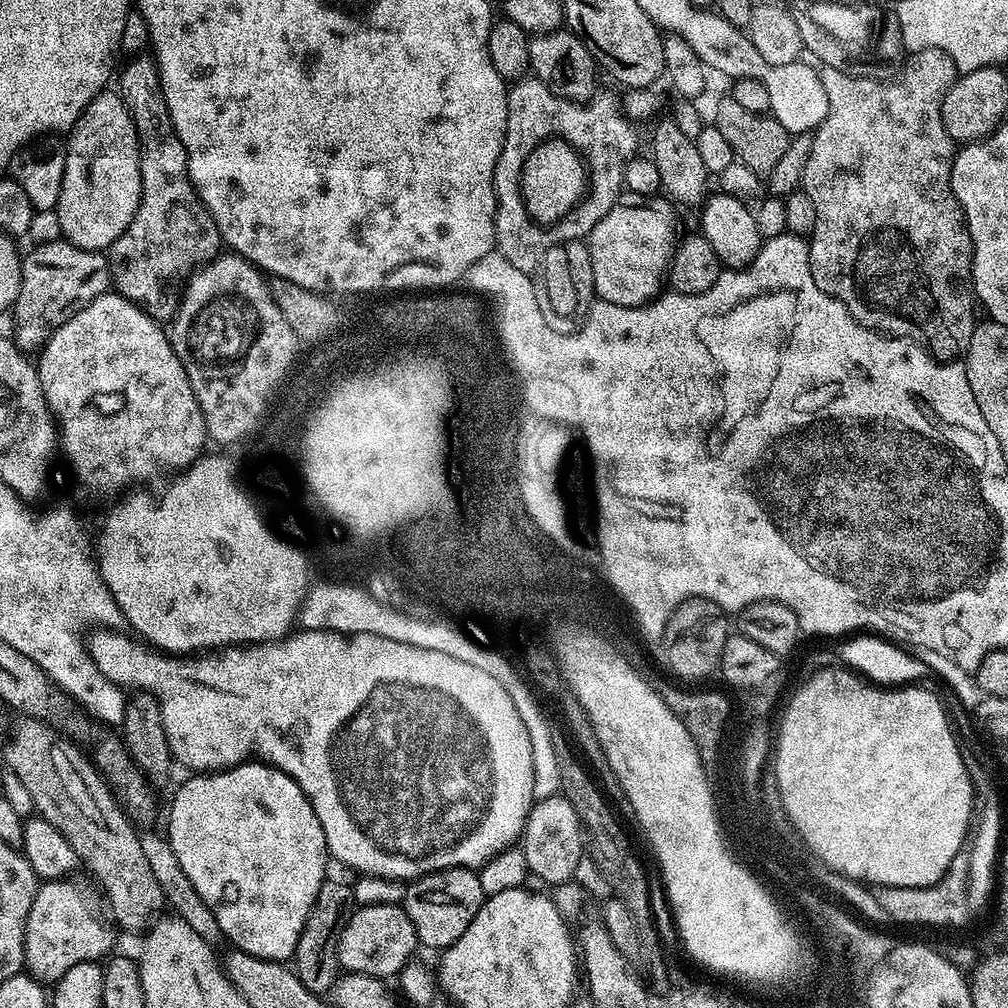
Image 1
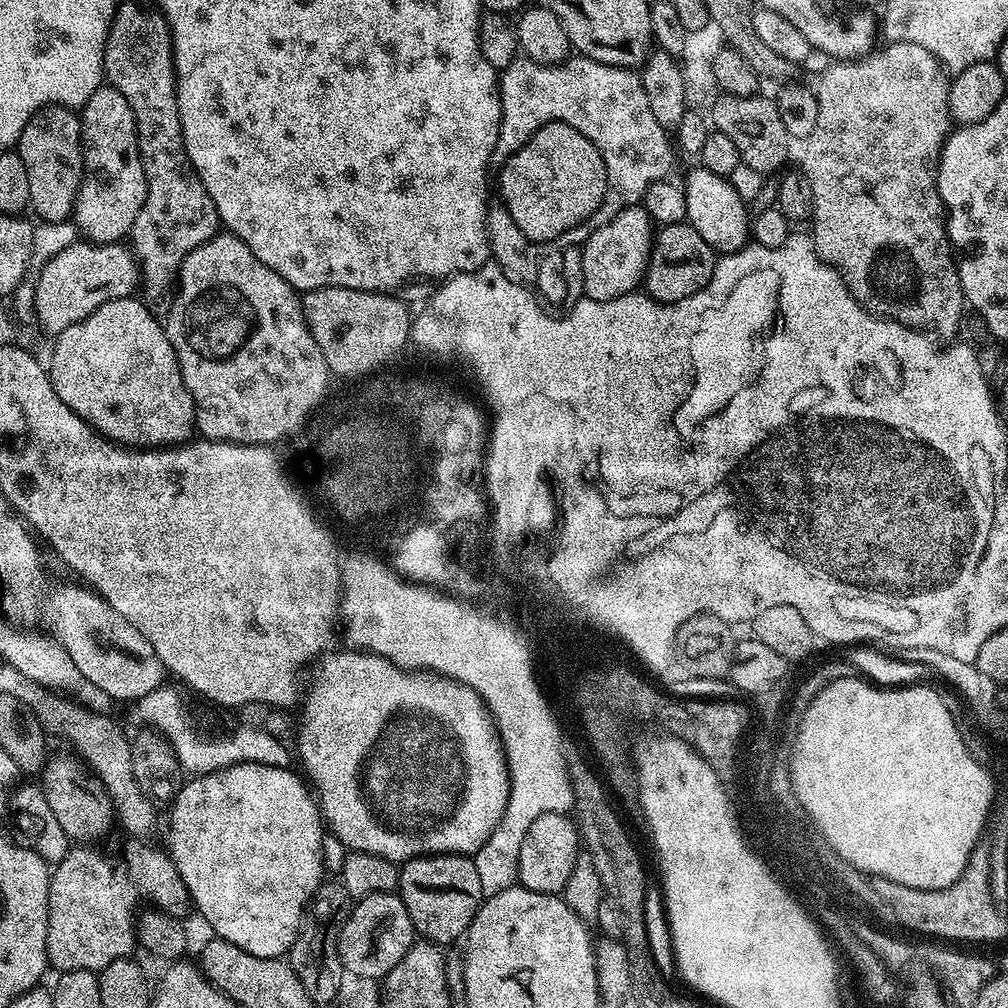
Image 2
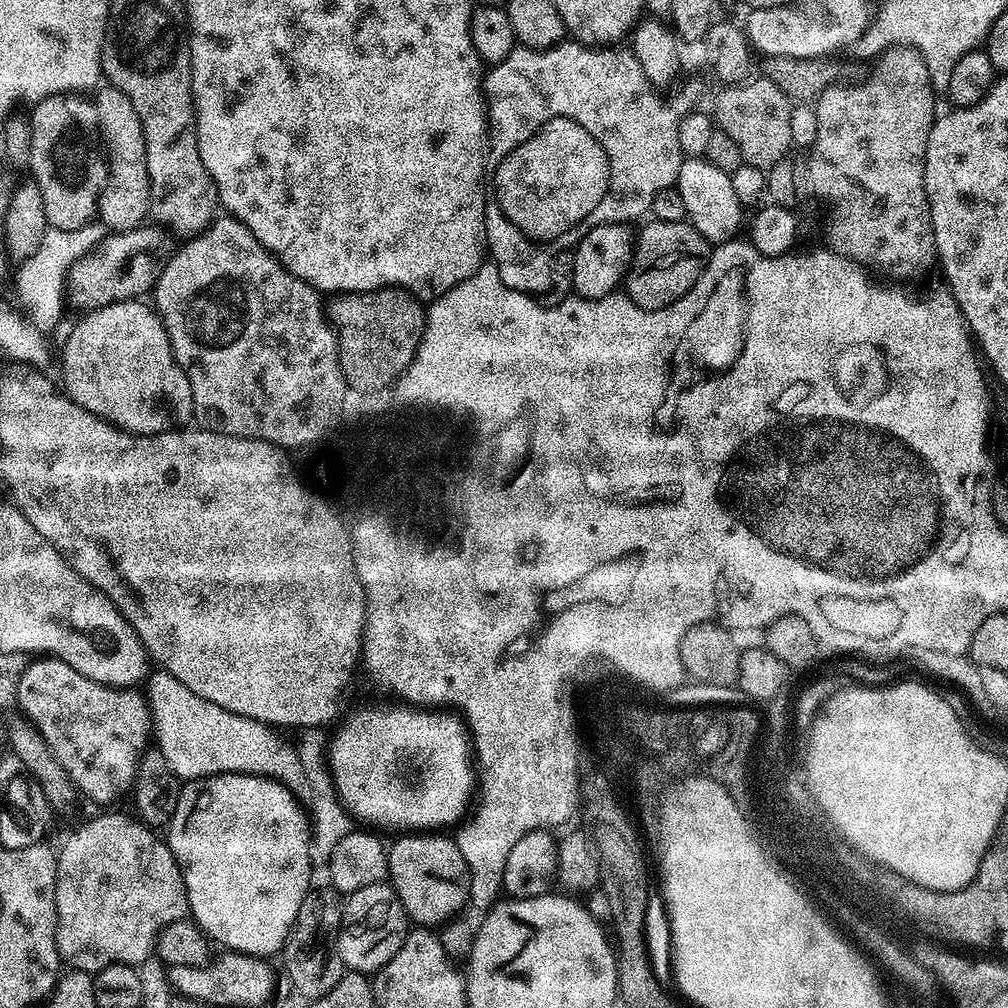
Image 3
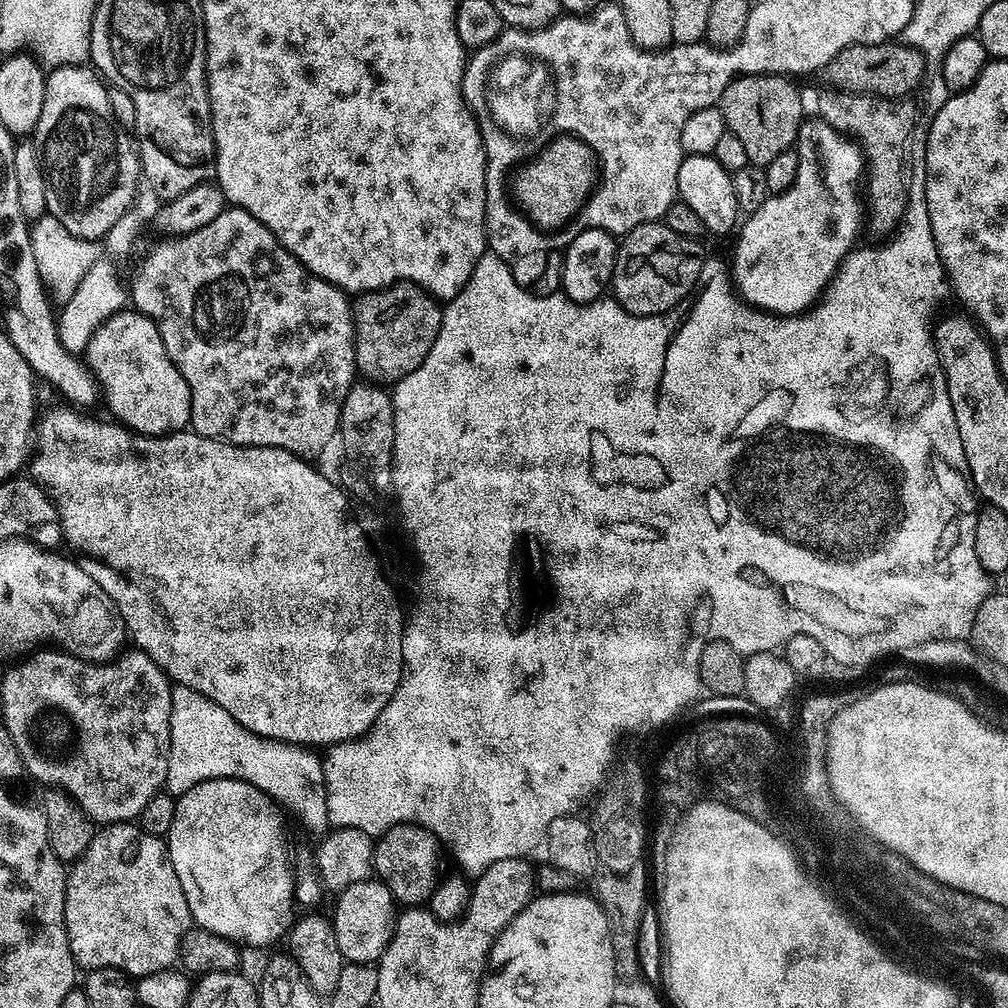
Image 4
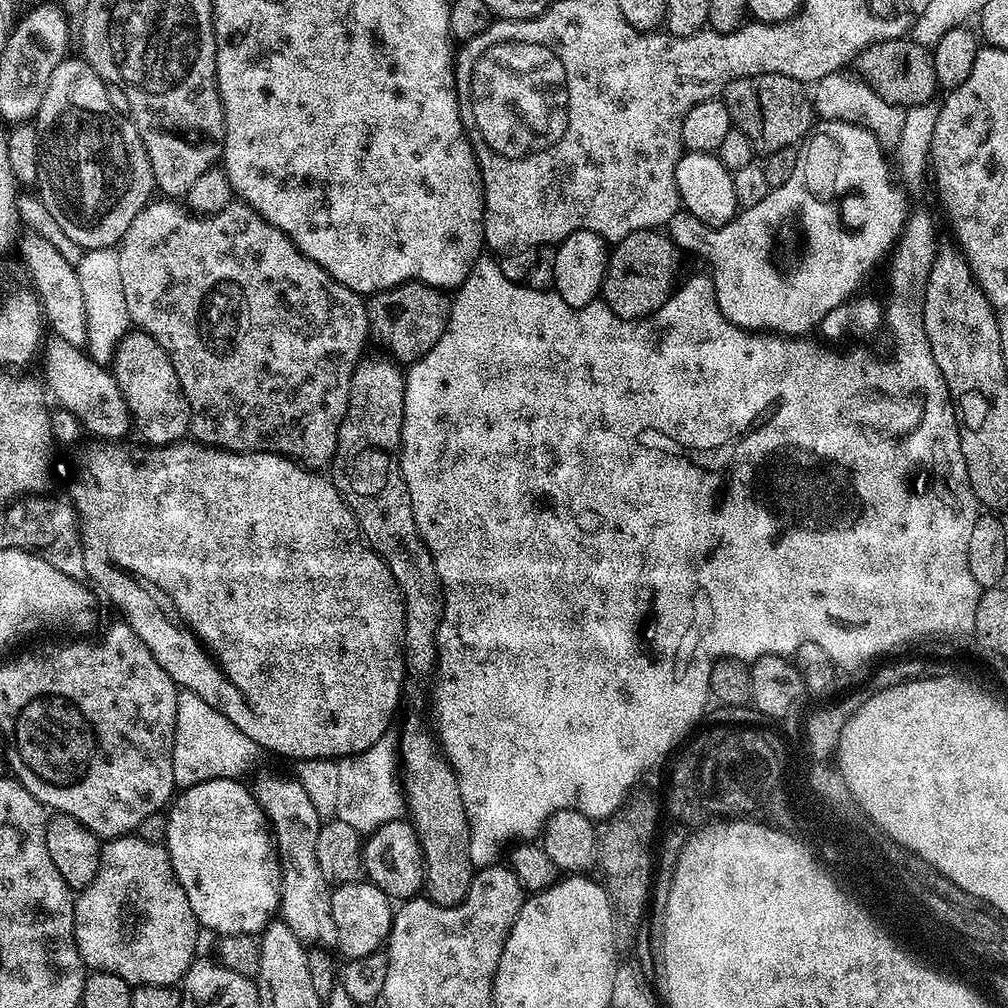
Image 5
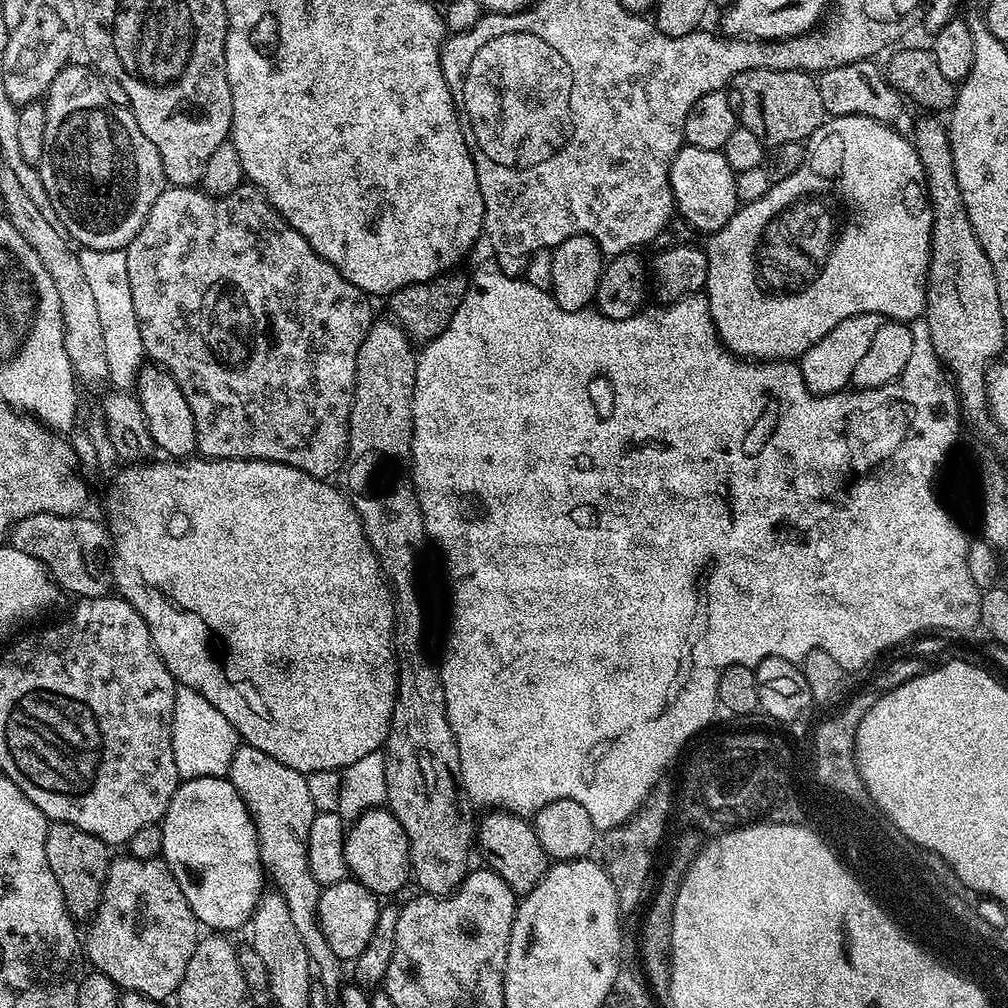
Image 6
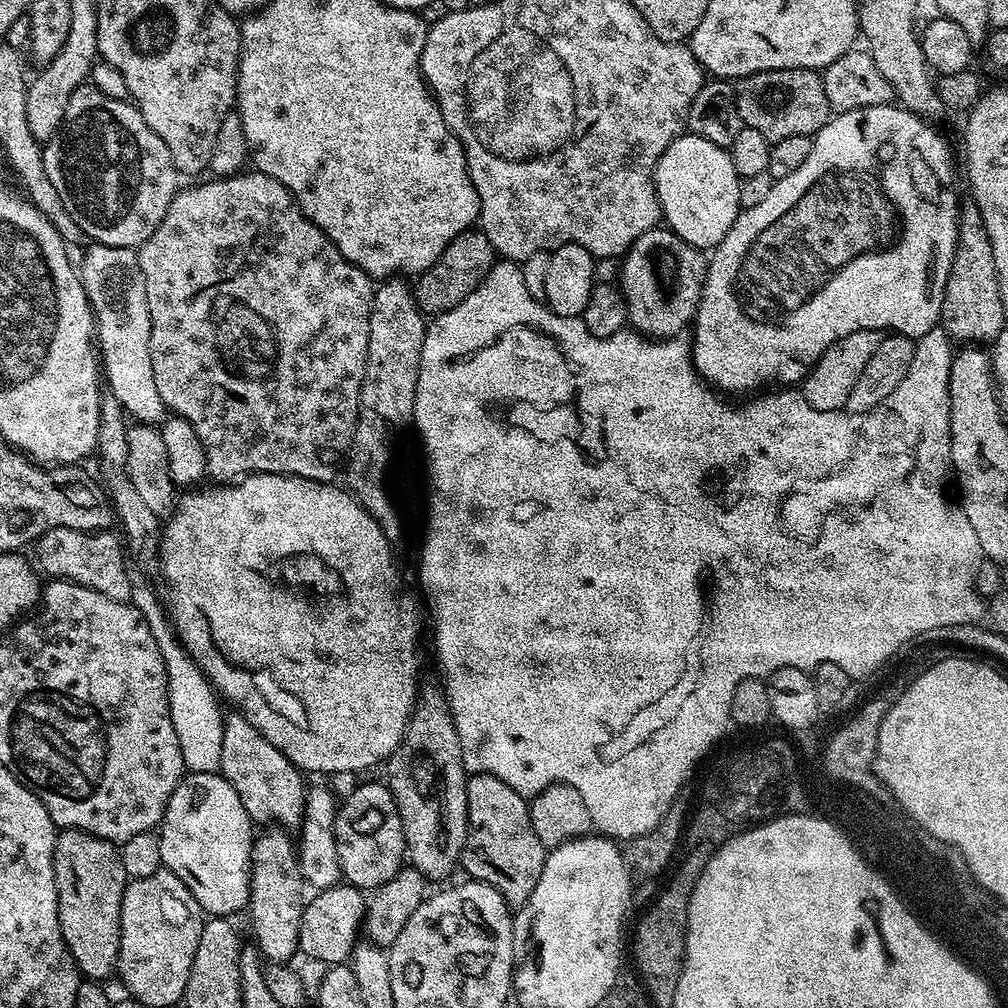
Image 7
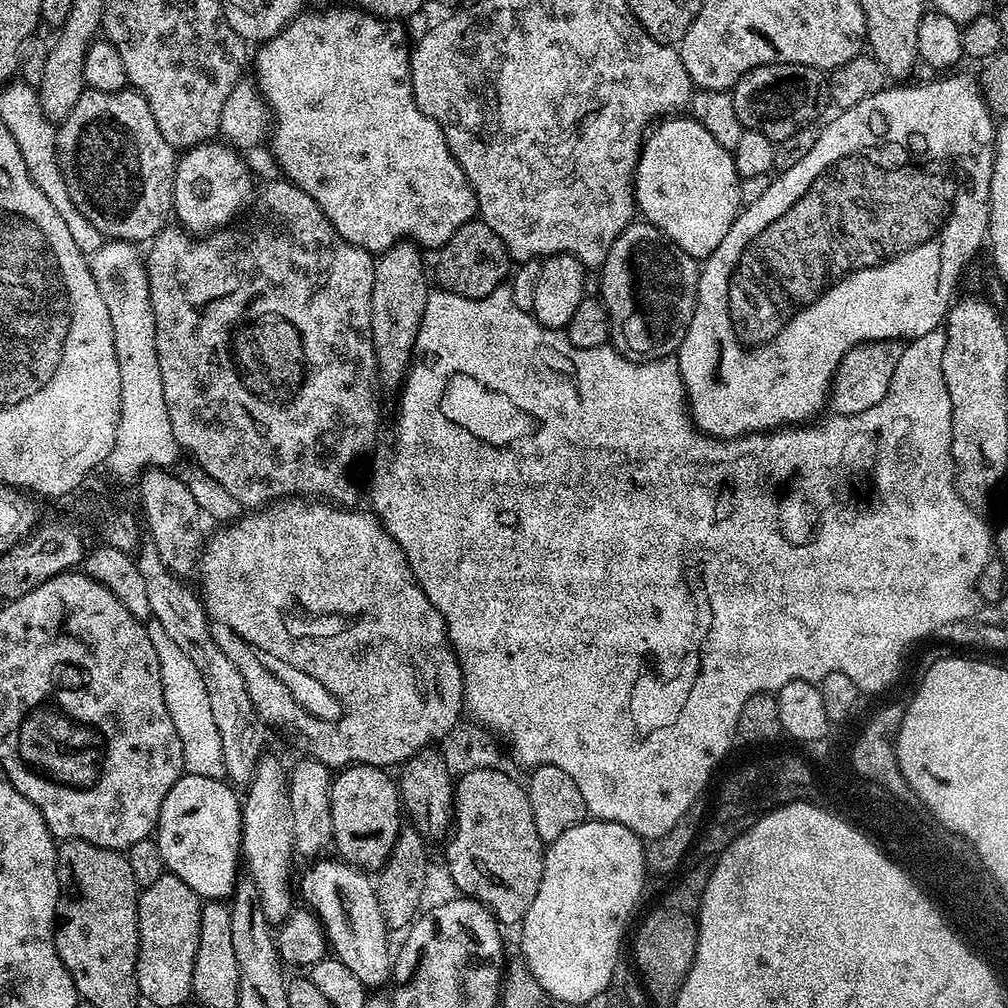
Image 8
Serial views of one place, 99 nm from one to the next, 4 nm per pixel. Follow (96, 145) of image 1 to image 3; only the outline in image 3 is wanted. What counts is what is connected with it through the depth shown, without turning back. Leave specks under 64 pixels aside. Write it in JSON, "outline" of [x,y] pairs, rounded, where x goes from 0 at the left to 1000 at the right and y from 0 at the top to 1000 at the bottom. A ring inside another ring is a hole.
{"outline":[[[103,85],[95,93],[93,102],[99,118],[99,130],[109,152],[109,174],[103,185],[103,193],[99,195],[97,210],[112,231],[127,230],[131,226],[140,225],[148,217],[151,205],[151,186],[141,121],[137,117],[137,109],[133,109],[133,101],[129,101],[121,89]]]}

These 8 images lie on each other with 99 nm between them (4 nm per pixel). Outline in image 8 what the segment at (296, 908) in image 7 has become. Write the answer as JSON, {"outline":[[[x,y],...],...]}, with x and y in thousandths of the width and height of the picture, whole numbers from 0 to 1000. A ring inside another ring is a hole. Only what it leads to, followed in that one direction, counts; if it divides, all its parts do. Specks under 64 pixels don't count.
{"outline":[[[263,748],[258,751],[258,754],[254,758],[254,763],[252,764],[252,768],[250,769],[250,774],[247,778],[244,779],[244,783],[242,787],[242,791],[240,794],[239,799],[239,826],[238,826],[238,833],[239,833],[239,848],[242,850],[242,857],[245,863],[246,868],[249,870],[250,874],[253,877],[253,881],[257,885],[257,897],[261,901],[261,907],[266,913],[267,918],[276,919],[281,916],[283,910],[287,908],[290,904],[292,896],[290,897],[290,885],[292,889],[292,881],[288,879],[288,871],[290,869],[290,853],[293,854],[293,841],[292,837],[292,811],[289,805],[289,797],[288,797],[288,790],[286,784],[286,767],[287,763],[284,761],[282,762],[282,758],[280,755],[277,754],[274,750],[269,750],[269,748]]]}

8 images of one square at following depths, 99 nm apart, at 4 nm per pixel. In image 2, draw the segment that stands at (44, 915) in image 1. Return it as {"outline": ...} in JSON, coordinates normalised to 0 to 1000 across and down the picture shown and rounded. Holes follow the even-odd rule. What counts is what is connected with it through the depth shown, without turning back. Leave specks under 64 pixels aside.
{"outline":[[[128,832],[126,834],[128,837],[123,841],[123,849],[127,853],[139,853],[139,881],[135,878],[135,873],[126,865],[123,861],[118,861],[117,858],[111,857],[107,858],[103,854],[103,849],[101,846],[95,842],[95,839],[71,839],[67,842],[64,850],[54,857],[54,860],[50,865],[50,872],[48,874],[48,922],[46,923],[46,946],[48,947],[49,957],[57,965],[68,964],[69,962],[89,962],[93,965],[98,965],[105,958],[109,958],[109,954],[114,952],[122,952],[124,950],[130,949],[132,947],[131,940],[136,939],[135,936],[135,910],[137,908],[137,900],[135,901],[135,896],[139,893],[139,885],[148,893],[148,898],[154,899],[158,904],[165,905],[169,909],[174,909],[176,911],[182,910],[182,905],[188,901],[188,890],[185,879],[181,875],[181,871],[177,867],[177,863],[173,859],[170,849],[167,848],[166,844],[162,840],[150,841],[149,836],[144,835],[142,832]]]}

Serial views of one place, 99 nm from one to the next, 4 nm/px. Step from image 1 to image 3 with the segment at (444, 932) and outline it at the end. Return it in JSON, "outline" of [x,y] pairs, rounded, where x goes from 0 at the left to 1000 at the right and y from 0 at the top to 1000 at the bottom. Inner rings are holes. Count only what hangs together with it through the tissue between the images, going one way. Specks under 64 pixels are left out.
{"outline":[[[421,823],[416,827],[397,827],[390,837],[384,838],[385,873],[393,890],[399,895],[401,907],[413,919],[437,919],[446,910],[455,906],[465,896],[464,860],[454,843],[451,832],[445,829],[429,829],[428,824]]]}

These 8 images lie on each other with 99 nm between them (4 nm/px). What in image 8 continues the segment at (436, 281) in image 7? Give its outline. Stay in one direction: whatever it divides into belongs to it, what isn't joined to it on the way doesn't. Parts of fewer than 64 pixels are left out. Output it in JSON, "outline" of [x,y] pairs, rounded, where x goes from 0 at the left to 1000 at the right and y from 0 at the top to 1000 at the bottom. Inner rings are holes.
{"outline":[[[475,216],[463,218],[436,247],[434,254],[437,254],[433,258],[433,278],[437,281],[434,283],[439,289],[467,298],[482,296],[490,287],[497,285],[505,277],[510,262],[498,236],[494,236],[494,232],[490,232],[490,228]]]}

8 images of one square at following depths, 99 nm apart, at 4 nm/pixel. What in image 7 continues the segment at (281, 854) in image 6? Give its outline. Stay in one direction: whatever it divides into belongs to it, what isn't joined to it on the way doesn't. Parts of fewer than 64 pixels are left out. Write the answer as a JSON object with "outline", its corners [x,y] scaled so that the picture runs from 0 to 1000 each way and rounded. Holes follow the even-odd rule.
{"outline":[[[237,704],[227,705],[222,711],[217,769],[232,780],[240,800],[244,800],[244,808],[255,818],[297,822],[302,810],[303,771]]]}

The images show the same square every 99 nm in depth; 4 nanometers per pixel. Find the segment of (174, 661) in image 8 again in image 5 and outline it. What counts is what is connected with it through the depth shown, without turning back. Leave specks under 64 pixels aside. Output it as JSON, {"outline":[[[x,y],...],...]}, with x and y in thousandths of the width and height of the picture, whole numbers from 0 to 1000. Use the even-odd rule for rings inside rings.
{"outline":[[[176,686],[173,720],[173,776],[182,784],[209,774],[238,774],[260,750],[260,744],[224,708],[191,687]]]}

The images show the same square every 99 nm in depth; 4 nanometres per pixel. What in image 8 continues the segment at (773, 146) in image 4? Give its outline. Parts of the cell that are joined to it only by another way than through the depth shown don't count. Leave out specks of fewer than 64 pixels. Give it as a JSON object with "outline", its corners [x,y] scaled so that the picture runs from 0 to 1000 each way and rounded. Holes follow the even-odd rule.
{"outline":[[[761,63],[755,67],[744,69],[735,79],[730,82],[730,86],[725,88],[728,97],[728,109],[732,109],[732,117],[737,121],[739,128],[752,129],[756,133],[760,133],[760,137],[765,139],[775,139],[776,137],[784,137],[784,133],[788,133],[793,127],[800,127],[811,122],[810,118],[817,111],[817,106],[822,106],[823,96],[821,94],[821,81],[818,72],[813,67],[805,67],[804,65],[796,65],[795,63]]]}

